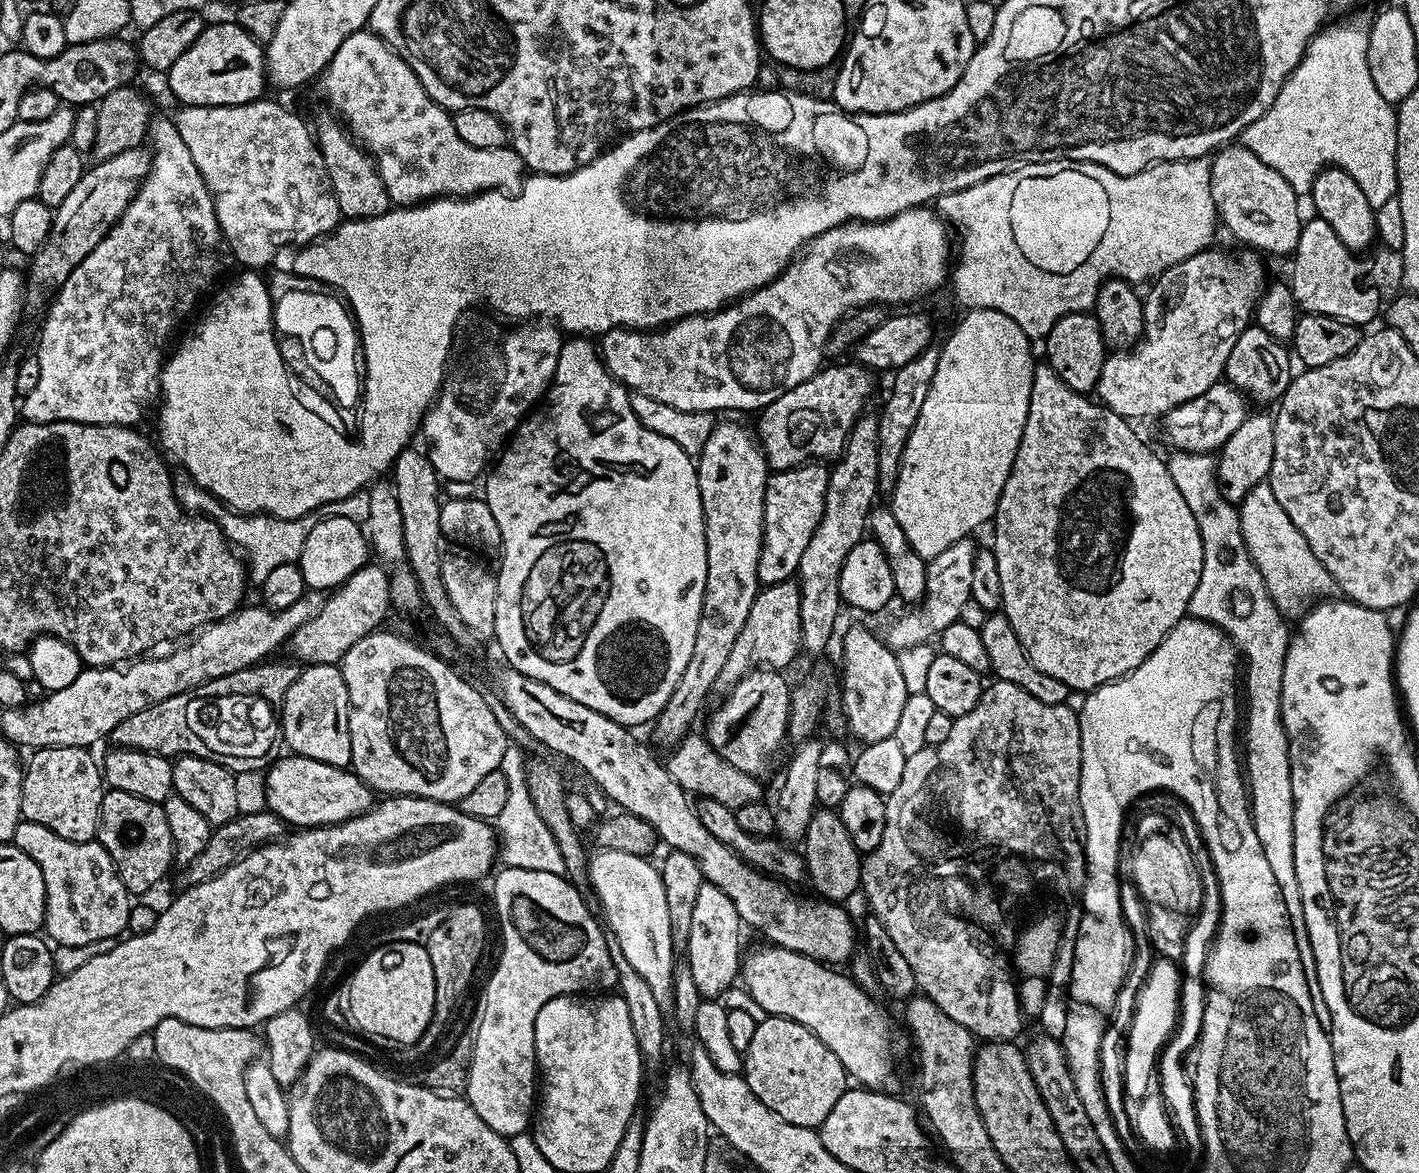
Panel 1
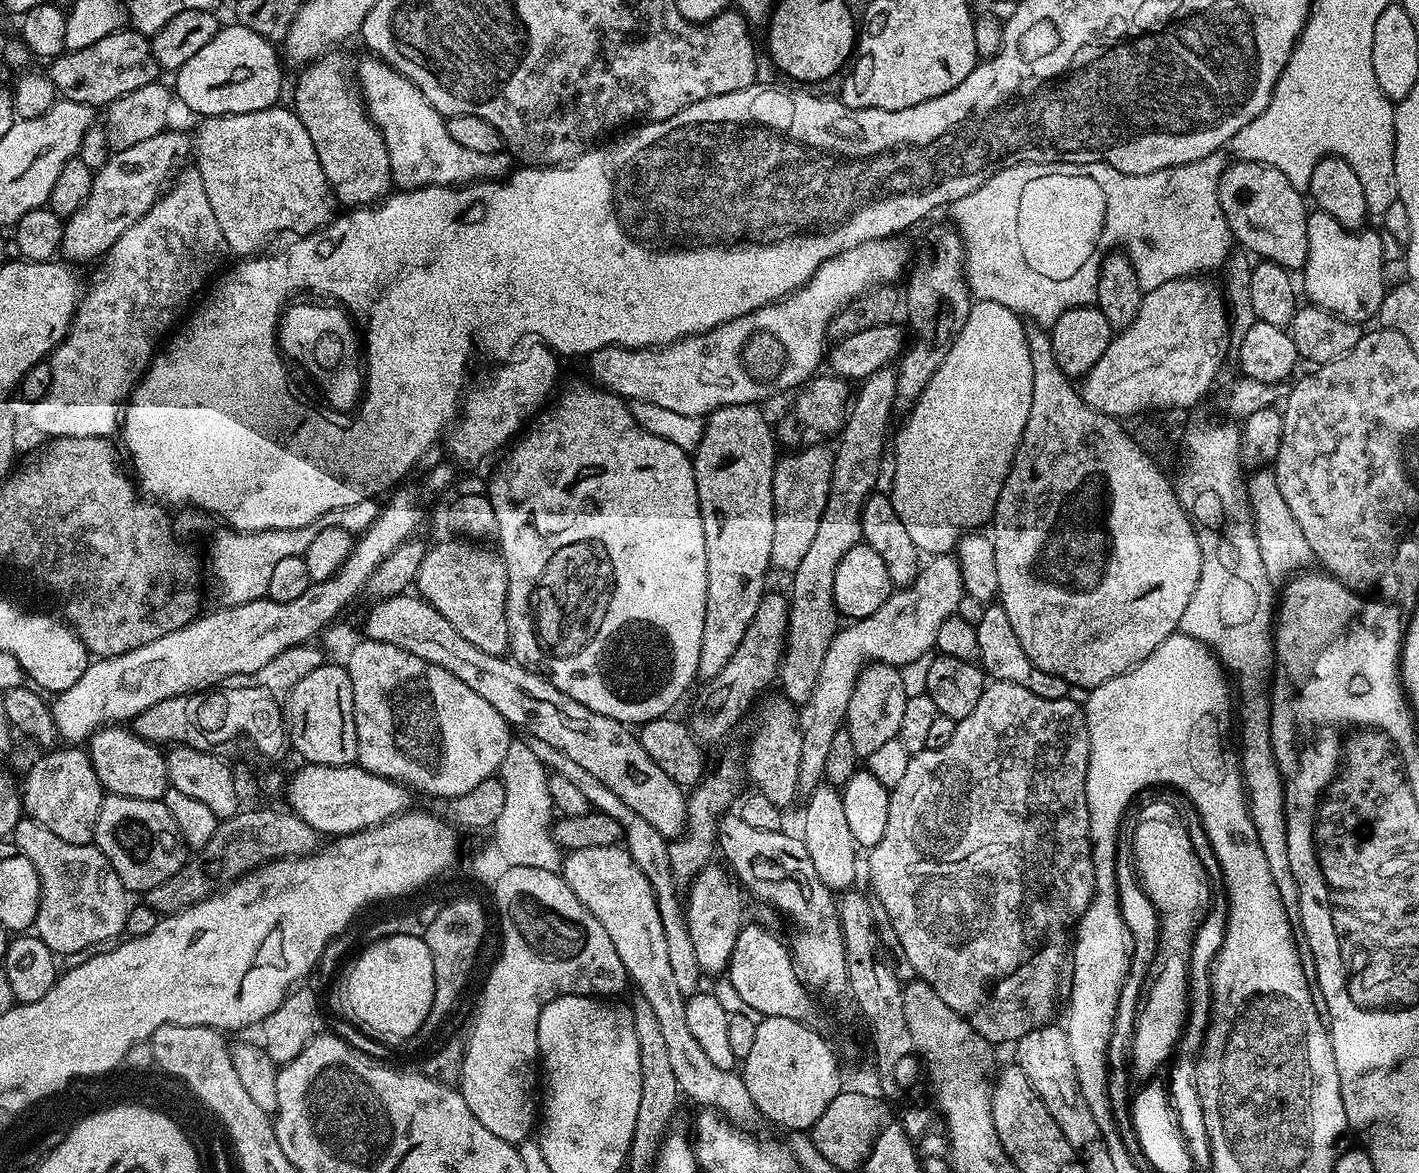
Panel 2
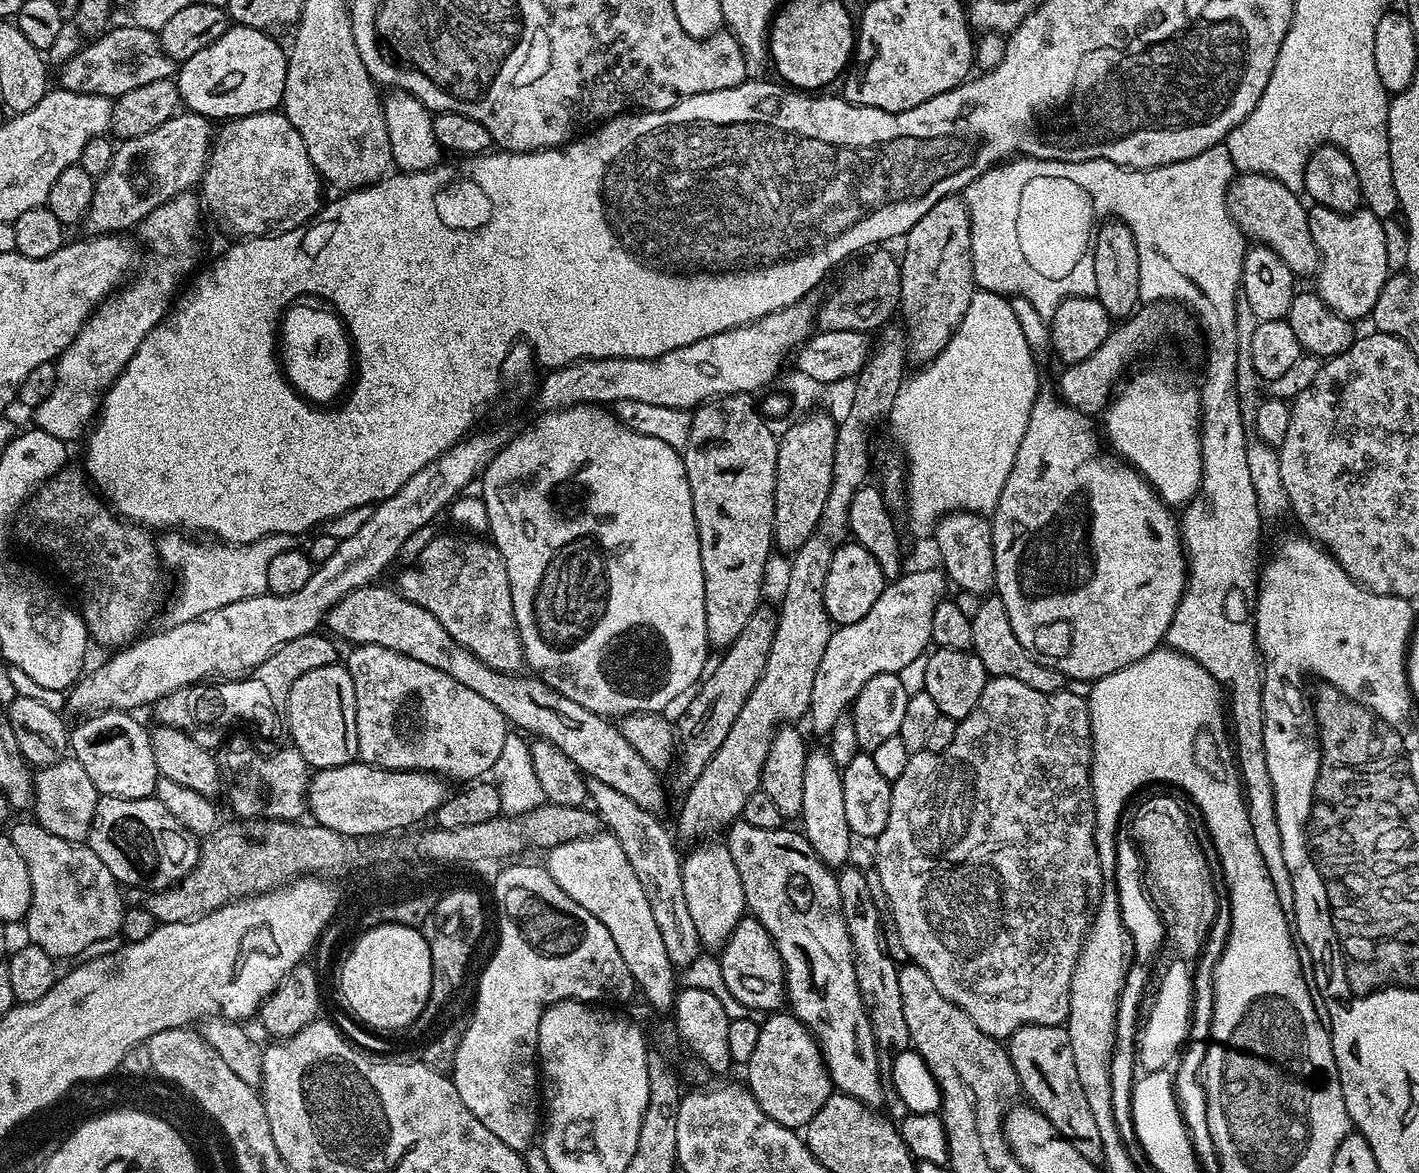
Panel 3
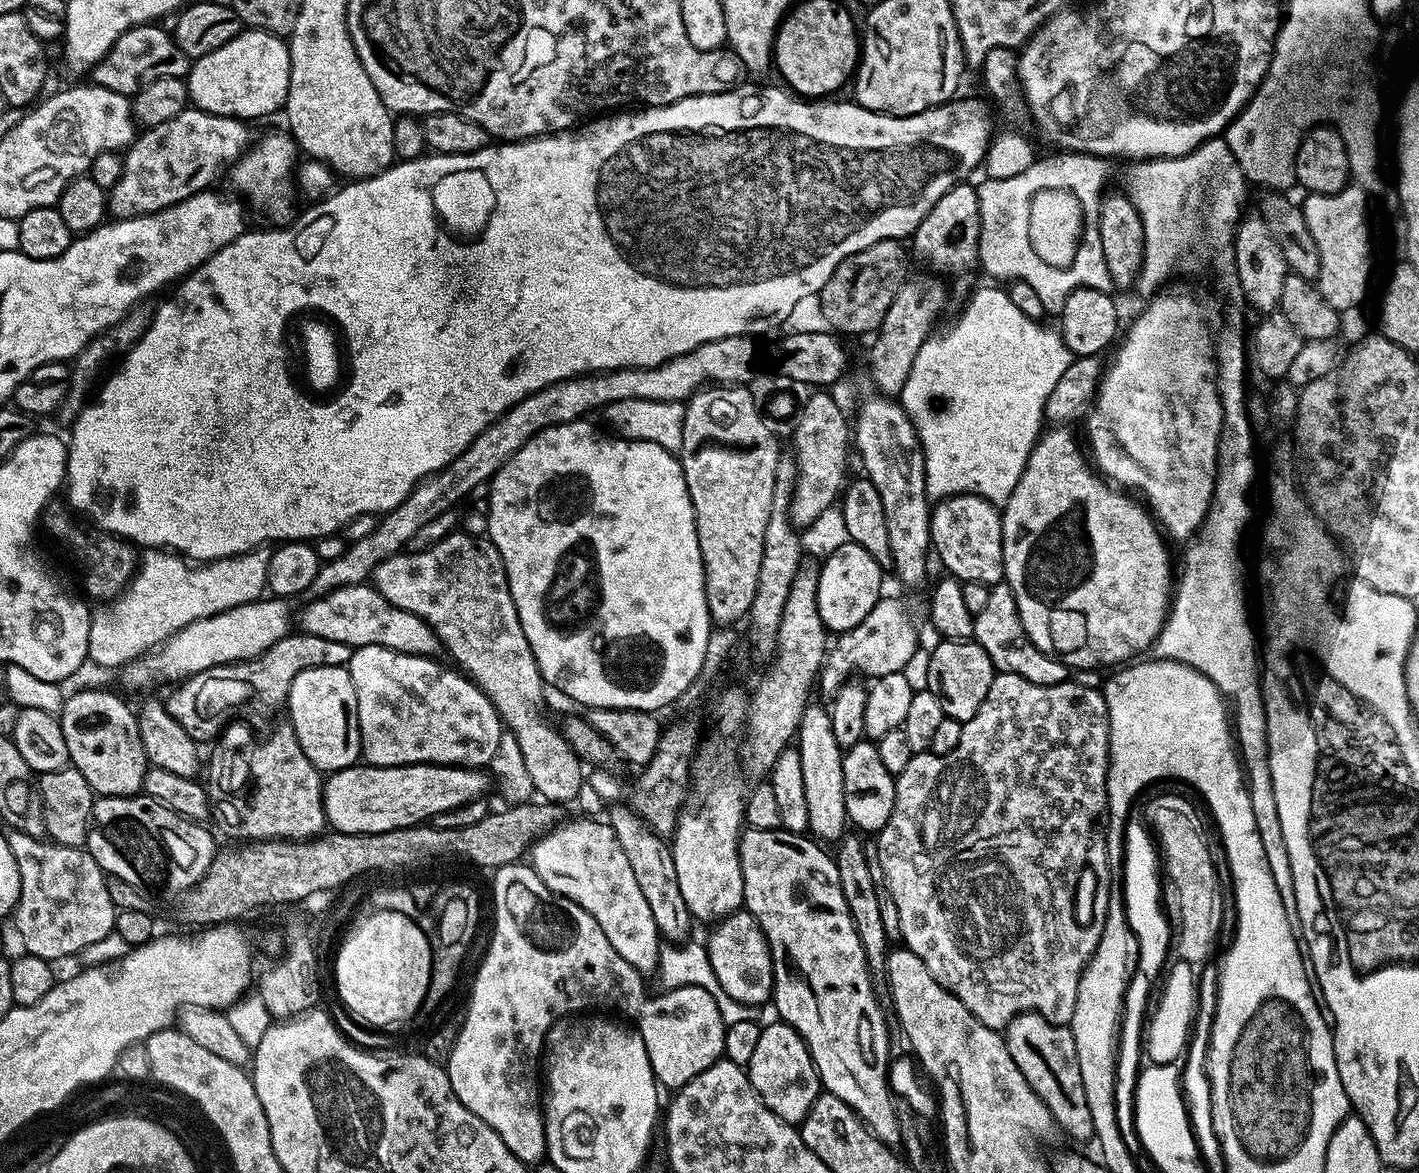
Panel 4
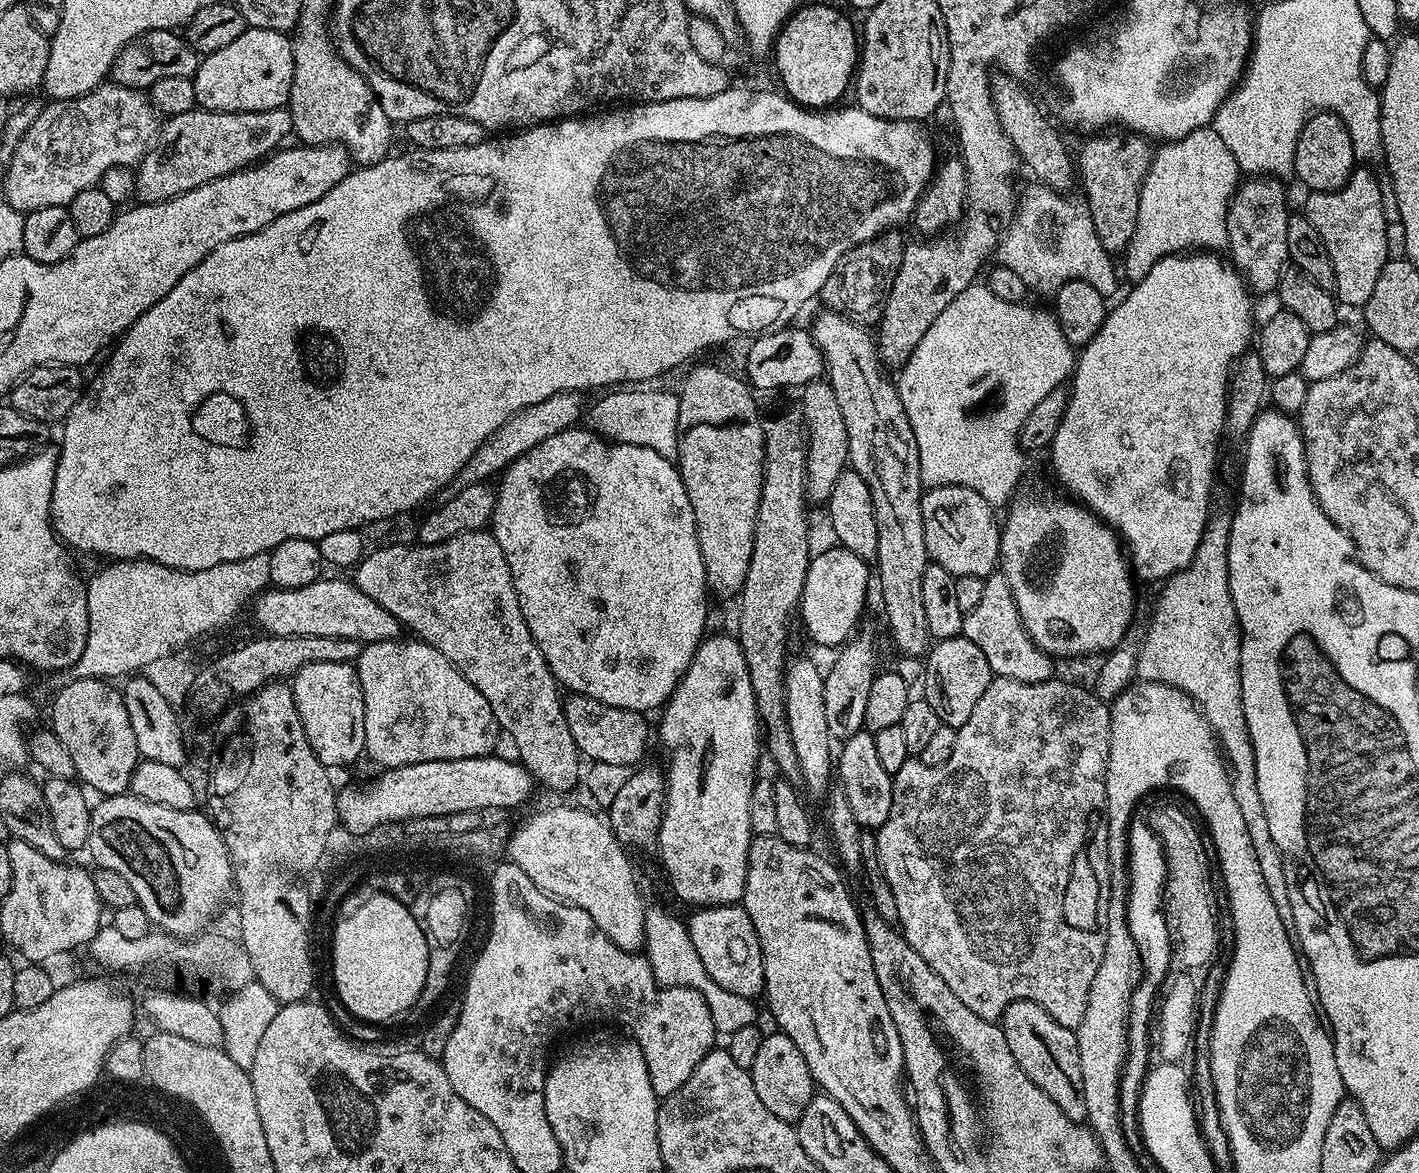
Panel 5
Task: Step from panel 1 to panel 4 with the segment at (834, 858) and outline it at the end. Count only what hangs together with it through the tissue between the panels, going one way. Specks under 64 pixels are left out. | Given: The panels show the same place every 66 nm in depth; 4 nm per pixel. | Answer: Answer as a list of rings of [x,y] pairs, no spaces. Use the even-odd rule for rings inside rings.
[[[805,703],[800,726],[796,729],[794,747],[802,762],[802,787],[806,790],[806,810],[810,813],[808,832],[817,841],[839,841],[849,827],[846,802],[842,790],[842,762],[844,752],[834,739],[834,729],[830,726],[830,714],[822,703]]]

